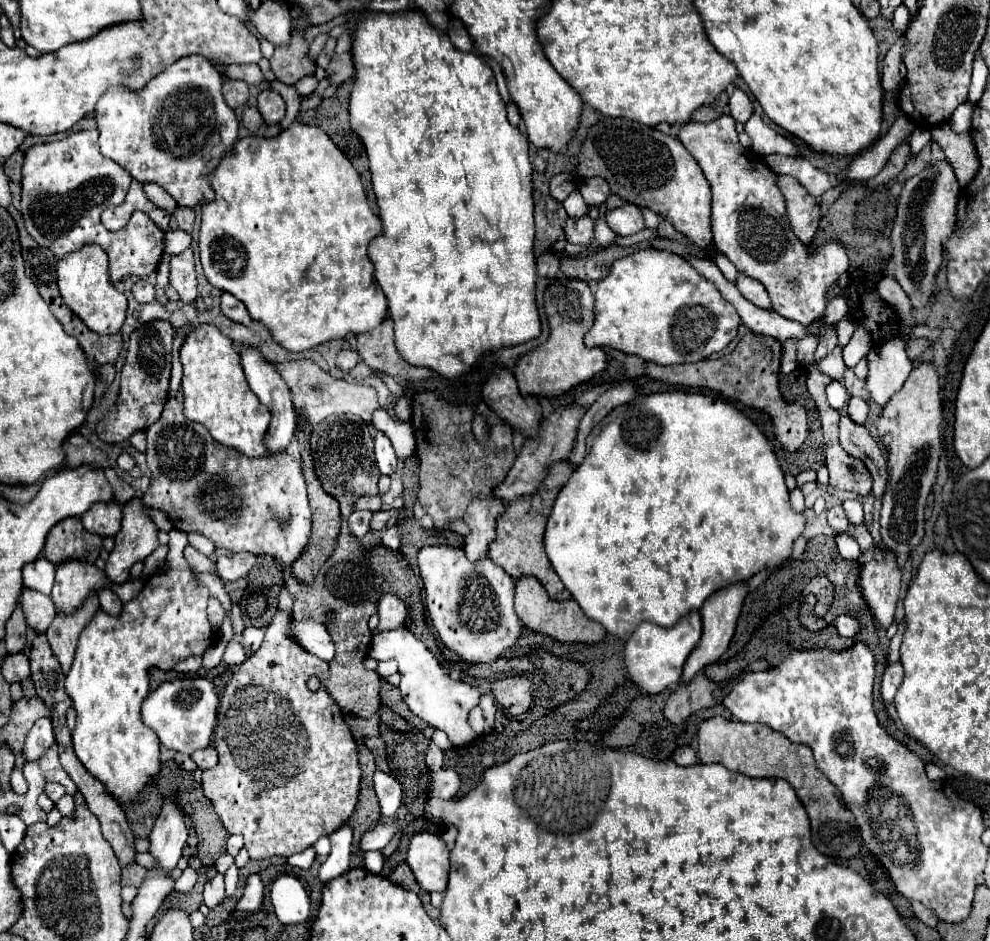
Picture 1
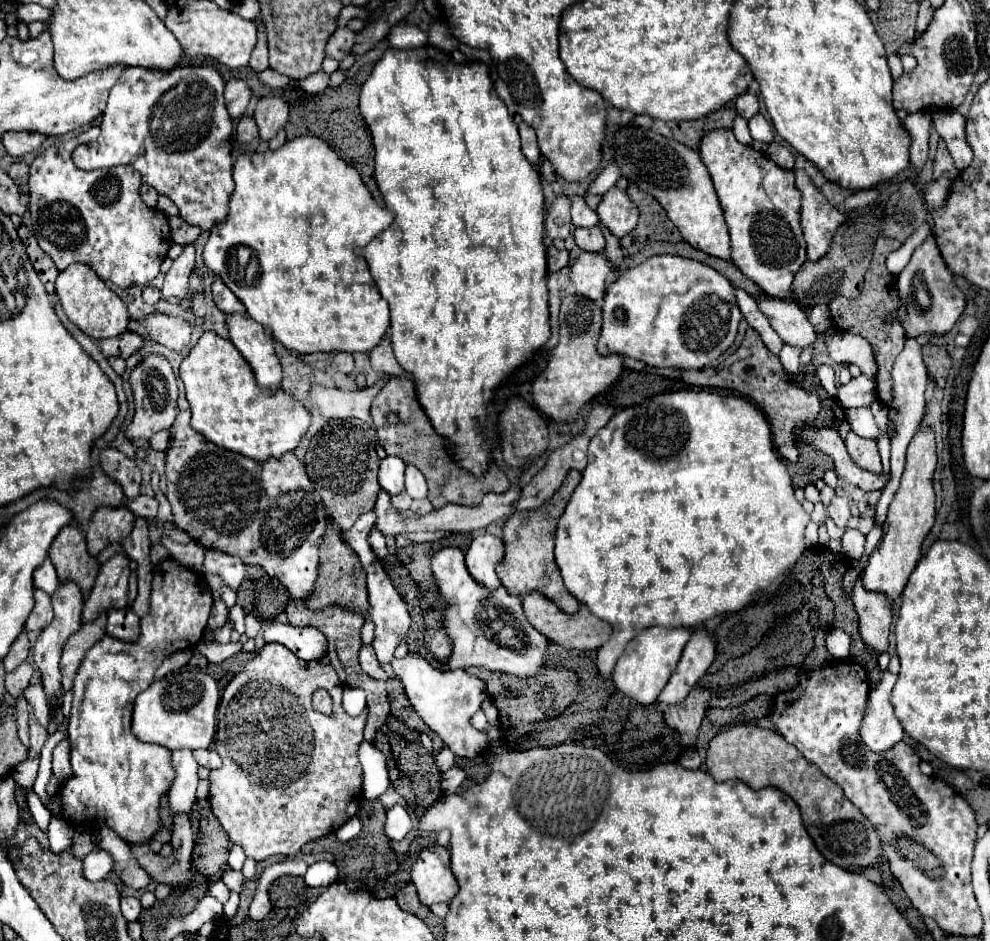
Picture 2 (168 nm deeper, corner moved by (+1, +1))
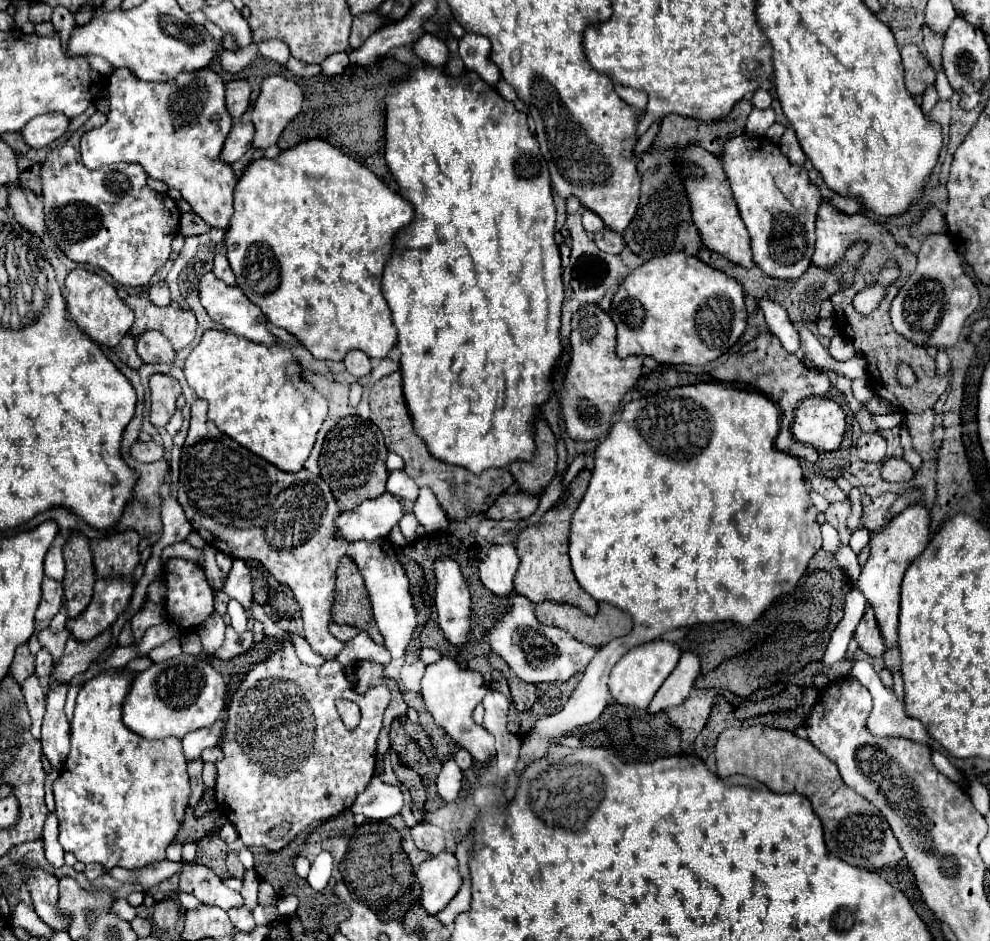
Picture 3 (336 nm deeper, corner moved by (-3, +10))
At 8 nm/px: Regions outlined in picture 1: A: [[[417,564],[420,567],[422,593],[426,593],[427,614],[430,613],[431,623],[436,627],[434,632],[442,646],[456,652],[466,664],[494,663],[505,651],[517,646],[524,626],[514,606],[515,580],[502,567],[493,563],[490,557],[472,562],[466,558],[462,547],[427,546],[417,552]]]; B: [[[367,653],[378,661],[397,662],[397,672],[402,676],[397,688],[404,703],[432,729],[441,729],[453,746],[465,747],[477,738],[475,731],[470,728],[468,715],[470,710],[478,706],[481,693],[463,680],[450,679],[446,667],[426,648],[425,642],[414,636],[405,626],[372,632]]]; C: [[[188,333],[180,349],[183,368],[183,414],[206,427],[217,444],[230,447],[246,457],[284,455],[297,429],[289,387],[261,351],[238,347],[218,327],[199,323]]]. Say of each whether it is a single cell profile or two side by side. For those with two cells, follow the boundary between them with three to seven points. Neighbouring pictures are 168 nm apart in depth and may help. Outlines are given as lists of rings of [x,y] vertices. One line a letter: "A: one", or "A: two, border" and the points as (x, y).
A: one
B: one
C: two, border (240, 347), (240, 362), (247, 384), (270, 415), (262, 439), (266, 449), (265, 456)

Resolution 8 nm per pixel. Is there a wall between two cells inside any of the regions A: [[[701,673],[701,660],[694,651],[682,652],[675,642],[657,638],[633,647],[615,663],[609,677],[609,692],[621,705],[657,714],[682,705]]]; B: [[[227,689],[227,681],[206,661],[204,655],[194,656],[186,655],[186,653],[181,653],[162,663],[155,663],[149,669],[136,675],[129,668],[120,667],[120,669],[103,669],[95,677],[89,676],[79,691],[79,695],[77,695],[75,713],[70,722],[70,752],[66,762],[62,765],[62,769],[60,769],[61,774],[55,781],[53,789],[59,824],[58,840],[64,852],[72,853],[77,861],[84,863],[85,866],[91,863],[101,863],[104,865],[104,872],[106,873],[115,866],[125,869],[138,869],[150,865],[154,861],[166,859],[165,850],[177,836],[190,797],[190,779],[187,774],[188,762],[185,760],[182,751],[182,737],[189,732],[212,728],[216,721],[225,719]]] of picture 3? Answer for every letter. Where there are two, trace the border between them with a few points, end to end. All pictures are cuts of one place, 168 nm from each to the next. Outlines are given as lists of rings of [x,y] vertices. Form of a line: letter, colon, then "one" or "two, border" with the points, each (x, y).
A: two, border (682, 652), (672, 671), (652, 696), (646, 706), (647, 709)
B: two, border (135, 675), (122, 704), (122, 722), (145, 738), (175, 736), (181, 739)

